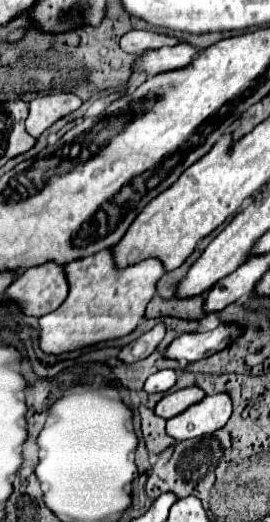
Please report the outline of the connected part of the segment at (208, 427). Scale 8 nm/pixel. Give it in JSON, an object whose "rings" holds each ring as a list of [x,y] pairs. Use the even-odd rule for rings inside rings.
{"rings":[[[206,395],[202,403],[196,403],[184,415],[168,419],[166,431],[176,441],[186,441],[202,435],[212,435],[222,429],[232,415],[232,401],[228,395]]]}

